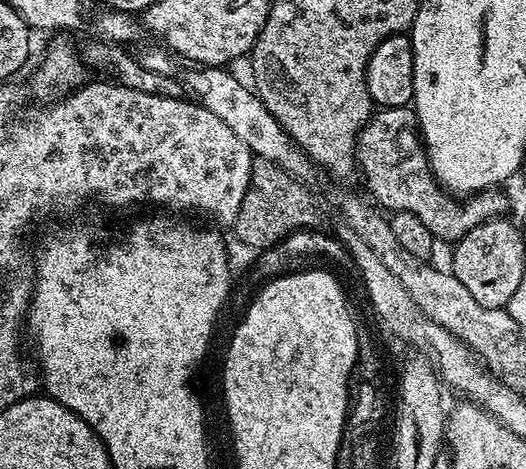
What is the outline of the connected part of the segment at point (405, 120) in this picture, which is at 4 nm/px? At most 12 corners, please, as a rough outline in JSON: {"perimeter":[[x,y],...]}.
{"perimeter":[[416,111],[373,113],[356,138],[367,193],[449,244],[501,217],[496,188],[463,201],[428,163]]}

